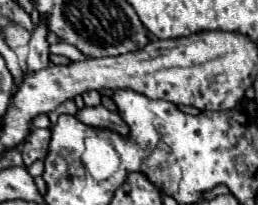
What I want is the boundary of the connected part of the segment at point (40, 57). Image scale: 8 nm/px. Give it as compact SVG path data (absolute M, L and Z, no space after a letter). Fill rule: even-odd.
M39 16L39 24L35 26L33 34L31 34L31 42L29 42L29 58L27 58L27 72L37 72L45 66L49 66L49 42L47 42L47 34L49 34L49 18Z

